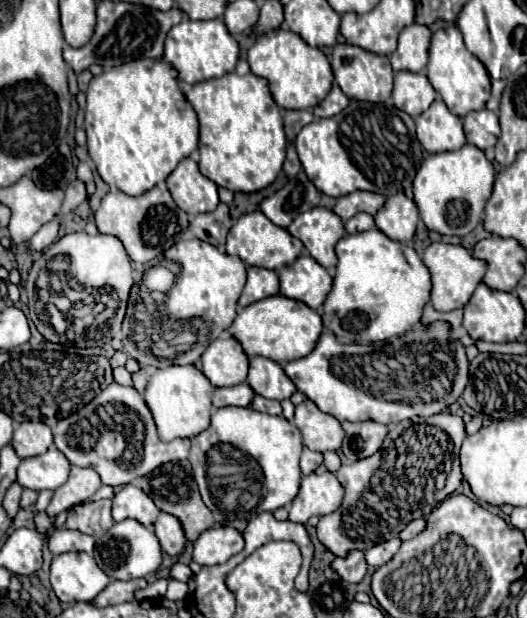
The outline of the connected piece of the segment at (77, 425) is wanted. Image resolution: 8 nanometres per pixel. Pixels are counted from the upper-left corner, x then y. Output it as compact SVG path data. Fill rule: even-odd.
M110 383L80 411L60 419L54 427L54 443L72 465L96 469L102 483L112 487L132 483L136 477L152 473L168 461L186 459L190 451L190 439L162 441L144 395L134 387L118 383Z

